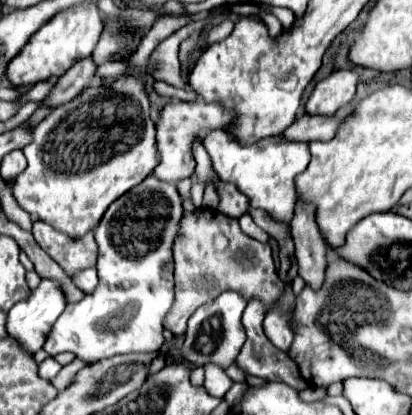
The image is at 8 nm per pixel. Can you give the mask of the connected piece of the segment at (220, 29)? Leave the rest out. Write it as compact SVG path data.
M224 20L224 22L220 22L218 26L214 26L214 28L208 32L206 42L212 44L212 42L220 42L220 40L224 40L224 38L232 32L232 28L234 28L234 22L232 22L232 20Z

